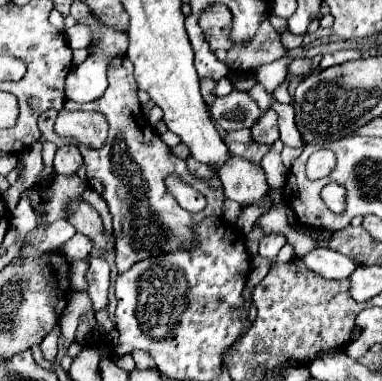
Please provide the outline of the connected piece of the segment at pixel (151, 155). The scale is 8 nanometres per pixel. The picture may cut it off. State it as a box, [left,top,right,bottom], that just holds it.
[64,55,222,271]

